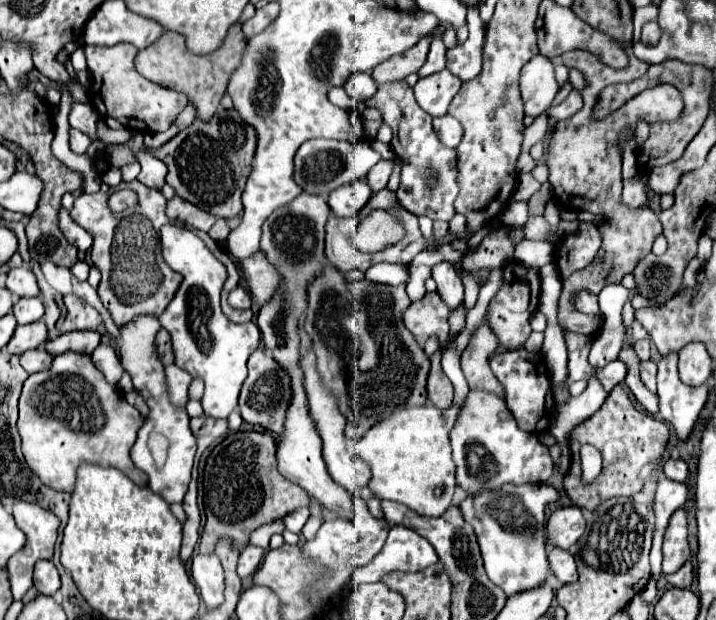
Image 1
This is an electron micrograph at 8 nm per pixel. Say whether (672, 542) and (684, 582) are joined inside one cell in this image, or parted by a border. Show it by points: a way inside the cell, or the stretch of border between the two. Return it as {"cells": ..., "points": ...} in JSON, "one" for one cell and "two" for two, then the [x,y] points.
{"cells":"two","points":[[664,575],[677,572],[677,570],[679,570],[679,568],[681,568],[681,566],[685,564],[685,562],[690,561]]}

